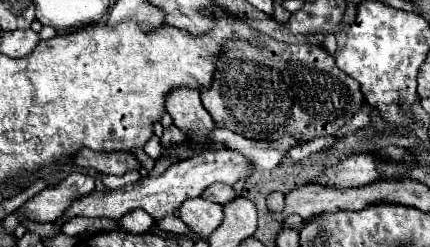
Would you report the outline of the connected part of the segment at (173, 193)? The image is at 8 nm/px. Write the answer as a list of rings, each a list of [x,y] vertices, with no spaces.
[[[218,149],[218,151],[202,151],[190,159],[178,161],[170,165],[162,175],[158,177],[142,177],[136,183],[130,183],[120,189],[104,189],[94,191],[88,197],[78,197],[78,201],[72,201],[68,209],[64,211],[64,217],[110,217],[120,219],[126,213],[134,209],[144,209],[154,221],[160,221],[166,215],[176,215],[180,205],[190,197],[200,197],[206,187],[210,187],[216,181],[222,181],[226,185],[234,185],[240,177],[246,177],[254,171],[250,161],[242,157],[236,151],[230,149]]]

